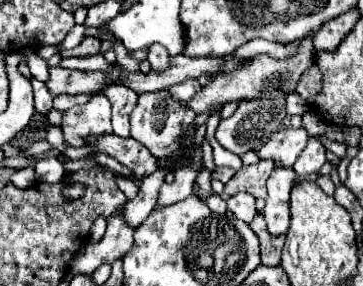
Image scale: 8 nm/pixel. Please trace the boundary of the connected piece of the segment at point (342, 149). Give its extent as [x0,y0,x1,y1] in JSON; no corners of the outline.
[317,135,347,159]

